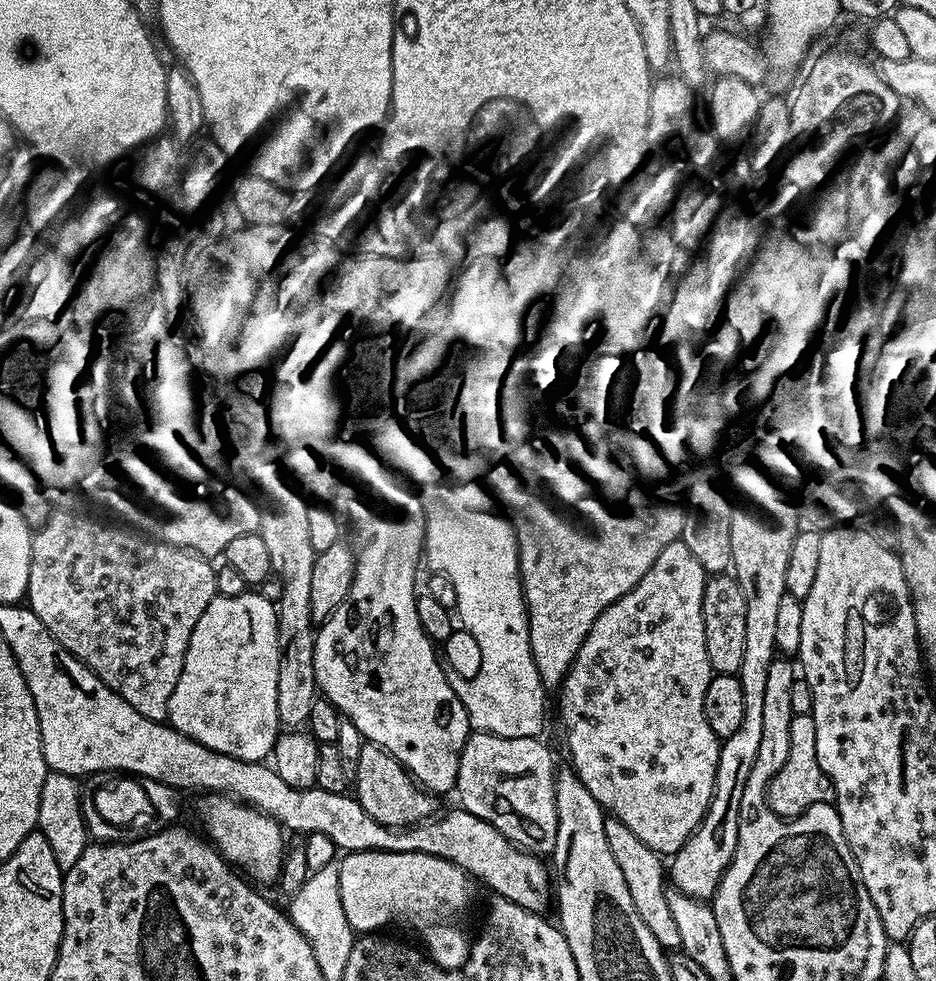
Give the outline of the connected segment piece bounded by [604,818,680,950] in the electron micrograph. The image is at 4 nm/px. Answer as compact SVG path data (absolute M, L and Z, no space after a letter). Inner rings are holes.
M615 818L605 819L606 842L610 842L610 851L614 853L614 862L618 862L622 870L622 878L626 878L626 890L630 890L630 898L634 898L634 910L638 910L638 918L646 922L646 930L654 934L654 938L665 950L679 945L678 929L672 917L669 904L666 903L666 864L660 853L650 850L630 826Z

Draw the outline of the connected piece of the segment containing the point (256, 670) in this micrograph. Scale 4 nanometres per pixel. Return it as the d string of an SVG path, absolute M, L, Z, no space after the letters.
M245 590L241 596L216 597L202 610L194 634L190 634L190 646L184 655L182 674L174 694L170 694L167 723L183 736L197 740L215 752L228 754L230 758L264 762L272 755L276 738L282 731L278 718L278 618L277 605L260 596L259 591Z

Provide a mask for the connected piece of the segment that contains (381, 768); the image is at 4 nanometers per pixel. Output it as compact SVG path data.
M367 742L362 746L362 754L358 754L354 795L370 818L391 828L409 828L437 811L437 797L433 793L424 791L387 750Z

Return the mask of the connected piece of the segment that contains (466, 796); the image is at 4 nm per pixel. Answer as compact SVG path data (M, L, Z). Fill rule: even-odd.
M473 731L464 744L458 762L458 778L455 795L460 795L459 807L470 814L490 822L507 840L522 850L532 852L541 858L555 853L558 838L558 810L556 809L556 773L558 764L552 761L552 752L543 744L543 739L502 738L498 734Z

